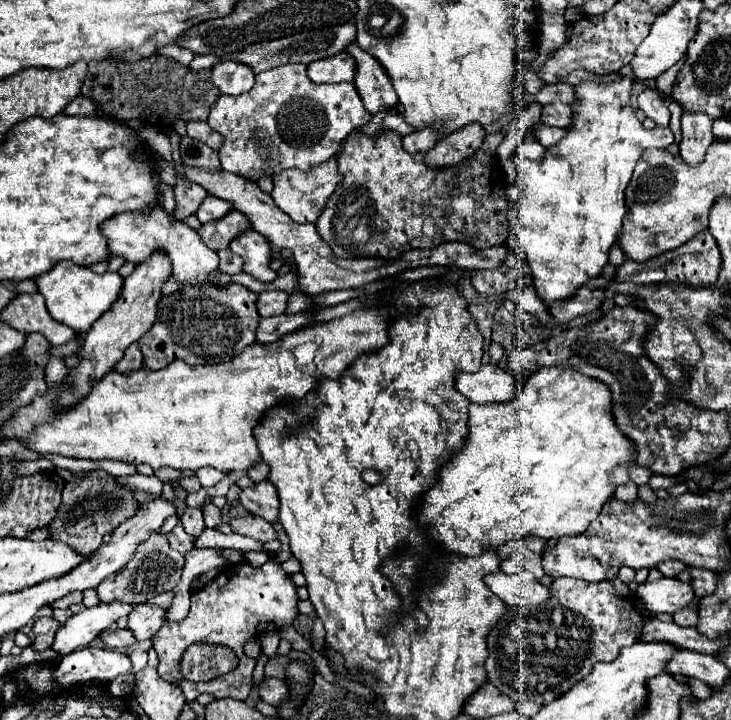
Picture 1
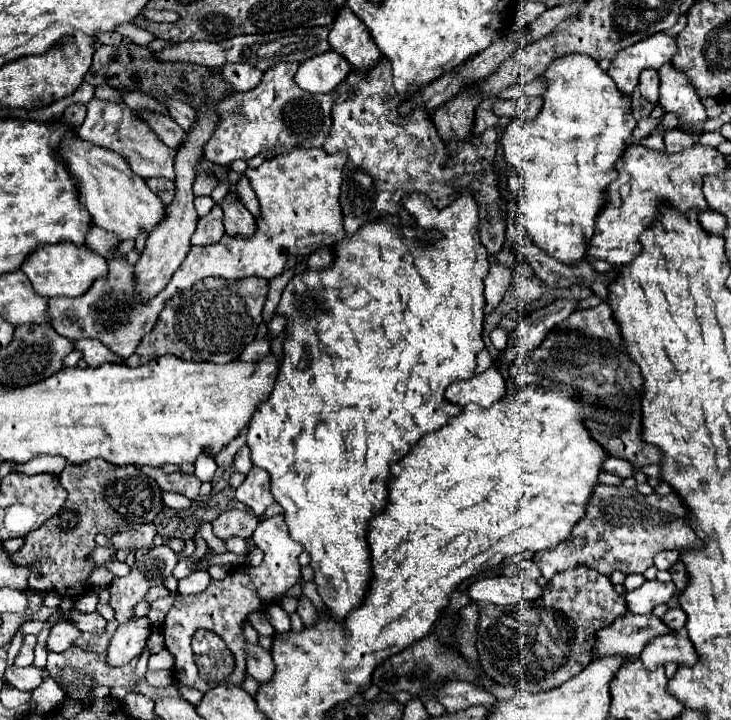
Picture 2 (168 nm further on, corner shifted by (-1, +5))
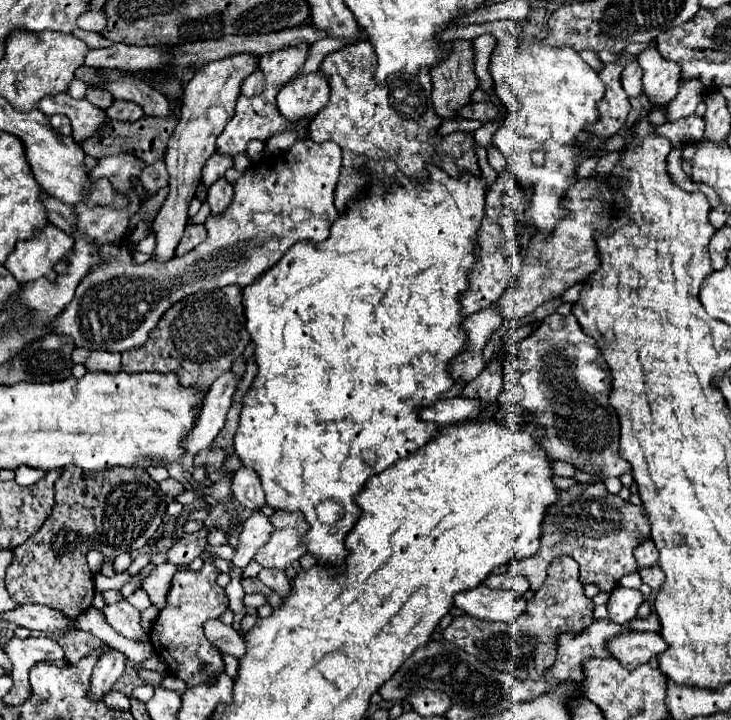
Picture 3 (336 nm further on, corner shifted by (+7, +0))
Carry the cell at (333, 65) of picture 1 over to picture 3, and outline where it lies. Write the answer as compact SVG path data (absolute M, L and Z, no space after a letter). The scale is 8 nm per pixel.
M316 71L284 85L276 97L276 103L286 121L308 121L328 103L328 95L328 81Z

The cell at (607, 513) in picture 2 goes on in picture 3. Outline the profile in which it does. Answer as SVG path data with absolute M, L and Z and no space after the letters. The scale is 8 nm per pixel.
M602 481L572 485L570 489L560 491L556 503L546 509L538 553L524 561L512 561L508 565L508 571L524 575L530 583L530 589L538 591L544 583L550 561L568 555L580 565L580 583L594 583L600 587L600 591L610 593L618 585L622 575L638 569L632 551L644 539L650 539L648 519L638 505L622 501L618 495L608 493Z

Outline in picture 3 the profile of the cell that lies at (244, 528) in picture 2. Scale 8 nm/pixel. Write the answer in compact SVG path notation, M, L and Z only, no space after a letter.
M208 529L184 535L166 551L166 561L172 565L190 565L208 545L206 535L208 535Z

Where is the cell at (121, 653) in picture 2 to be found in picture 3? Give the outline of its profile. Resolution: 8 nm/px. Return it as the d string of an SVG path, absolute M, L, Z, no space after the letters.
M110 649L108 653L100 655L100 661L96 663L92 677L90 677L88 695L92 701L102 701L104 695L114 689L114 683L118 681L118 677L122 675L122 671L126 667L124 659L126 659L126 655L116 649Z

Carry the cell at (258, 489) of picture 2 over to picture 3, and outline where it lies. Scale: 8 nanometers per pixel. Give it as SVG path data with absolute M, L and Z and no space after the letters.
M240 467L238 471L234 471L232 493L234 493L234 499L248 509L260 509L266 503L260 477L248 467Z

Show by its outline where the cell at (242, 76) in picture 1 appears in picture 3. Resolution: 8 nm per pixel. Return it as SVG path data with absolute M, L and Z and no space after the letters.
M256 71L256 73L252 73L252 75L244 81L244 85L242 85L242 95L244 95L244 97L254 97L254 95L258 95L258 93L264 91L264 85L266 85L266 79L264 79L262 71Z

